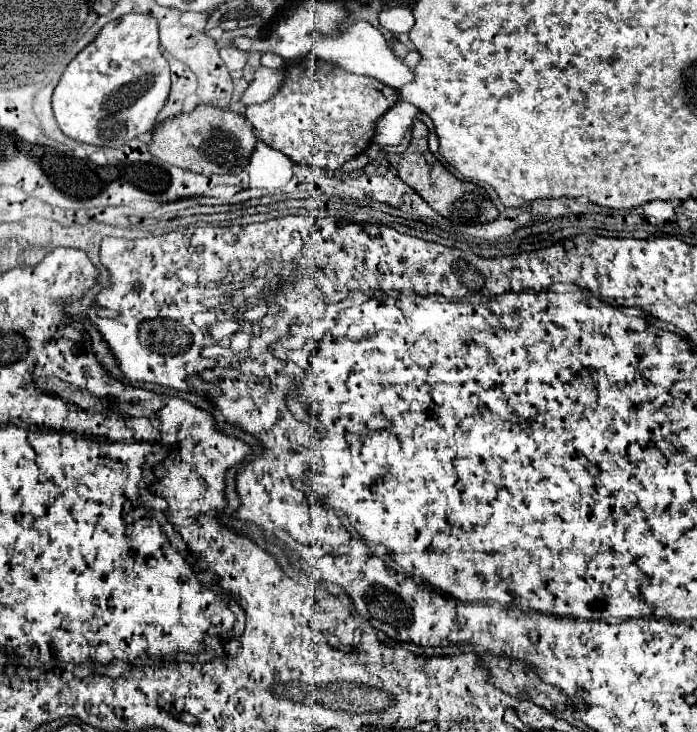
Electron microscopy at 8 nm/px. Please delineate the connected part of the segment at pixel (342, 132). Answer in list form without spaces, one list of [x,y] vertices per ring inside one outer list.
[[[312,55],[290,63],[282,89],[266,103],[250,105],[246,119],[254,125],[254,133],[260,141],[282,151],[294,163],[336,171],[370,145],[376,119],[396,101],[396,89],[372,77],[348,73]]]

